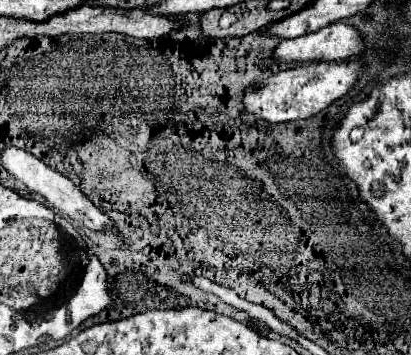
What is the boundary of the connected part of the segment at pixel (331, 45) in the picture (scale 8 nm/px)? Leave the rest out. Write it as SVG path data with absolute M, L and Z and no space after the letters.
M345 22L329 24L317 32L283 40L275 58L285 62L313 62L313 60L349 60L365 52L361 32Z

